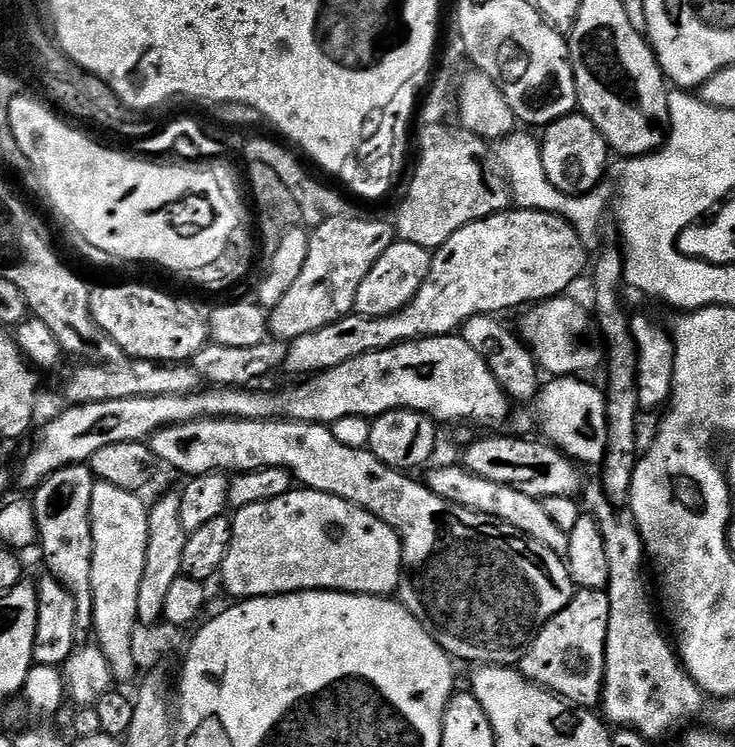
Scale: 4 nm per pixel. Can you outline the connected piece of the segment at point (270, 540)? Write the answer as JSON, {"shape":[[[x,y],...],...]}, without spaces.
{"shape":[[[293,490],[282,494],[282,498],[274,498],[270,502],[254,502],[254,506],[235,509],[231,522],[230,550],[226,550],[226,558],[220,567],[218,580],[224,583],[225,590],[237,601],[252,600],[255,596],[284,596],[287,592],[357,592],[359,596],[391,597],[399,589],[400,570],[402,568],[400,535],[390,526],[386,526],[386,522],[382,522],[374,514],[362,510],[357,504],[352,504],[349,500],[338,498],[335,494],[311,490]]]}

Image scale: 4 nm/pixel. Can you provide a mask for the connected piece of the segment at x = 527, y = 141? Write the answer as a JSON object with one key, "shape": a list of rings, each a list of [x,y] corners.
{"shape":[[[517,130],[498,144],[498,163],[508,178],[509,188],[512,189],[512,204],[516,208],[558,214],[566,222],[570,222],[570,226],[574,226],[574,230],[584,239],[585,245],[592,246],[600,236],[600,227],[603,226],[604,215],[608,212],[607,187],[601,186],[593,192],[583,192],[580,196],[571,196],[558,190],[558,186],[554,186],[554,182],[546,178],[546,170],[542,166],[540,140],[531,134],[533,135],[528,130]]]}

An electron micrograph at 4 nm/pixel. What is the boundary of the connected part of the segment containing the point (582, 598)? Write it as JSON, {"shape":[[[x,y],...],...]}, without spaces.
{"shape":[[[577,591],[572,601],[540,629],[528,647],[528,653],[521,658],[518,671],[530,682],[567,700],[573,706],[599,705],[604,690],[606,630],[609,622],[607,591]]]}

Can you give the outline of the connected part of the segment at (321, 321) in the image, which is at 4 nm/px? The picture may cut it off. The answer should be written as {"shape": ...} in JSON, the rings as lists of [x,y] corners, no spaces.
{"shape":[[[359,214],[330,218],[330,222],[311,229],[306,266],[302,266],[302,274],[298,274],[282,302],[270,309],[269,333],[275,339],[291,342],[302,338],[302,334],[330,326],[330,322],[338,322],[338,318],[353,315],[362,278],[370,274],[374,262],[386,254],[396,239],[395,227],[389,221],[363,220]]]}

